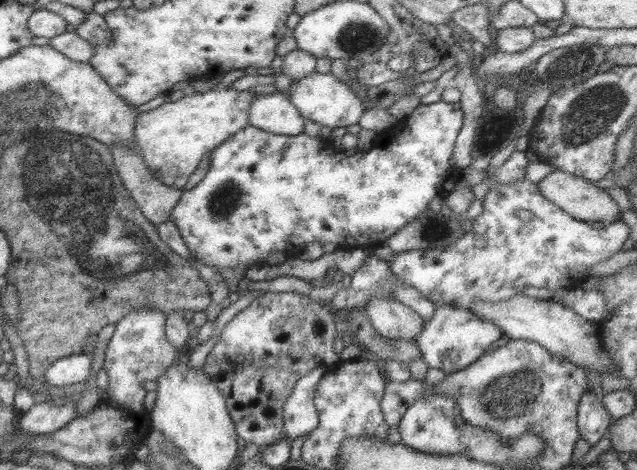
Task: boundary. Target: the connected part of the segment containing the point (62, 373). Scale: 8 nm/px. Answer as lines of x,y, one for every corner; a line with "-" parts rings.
90,351
82,354
72,354
57,359
44,373
44,382
48,386
62,387
75,383
84,383
90,376
92,358

